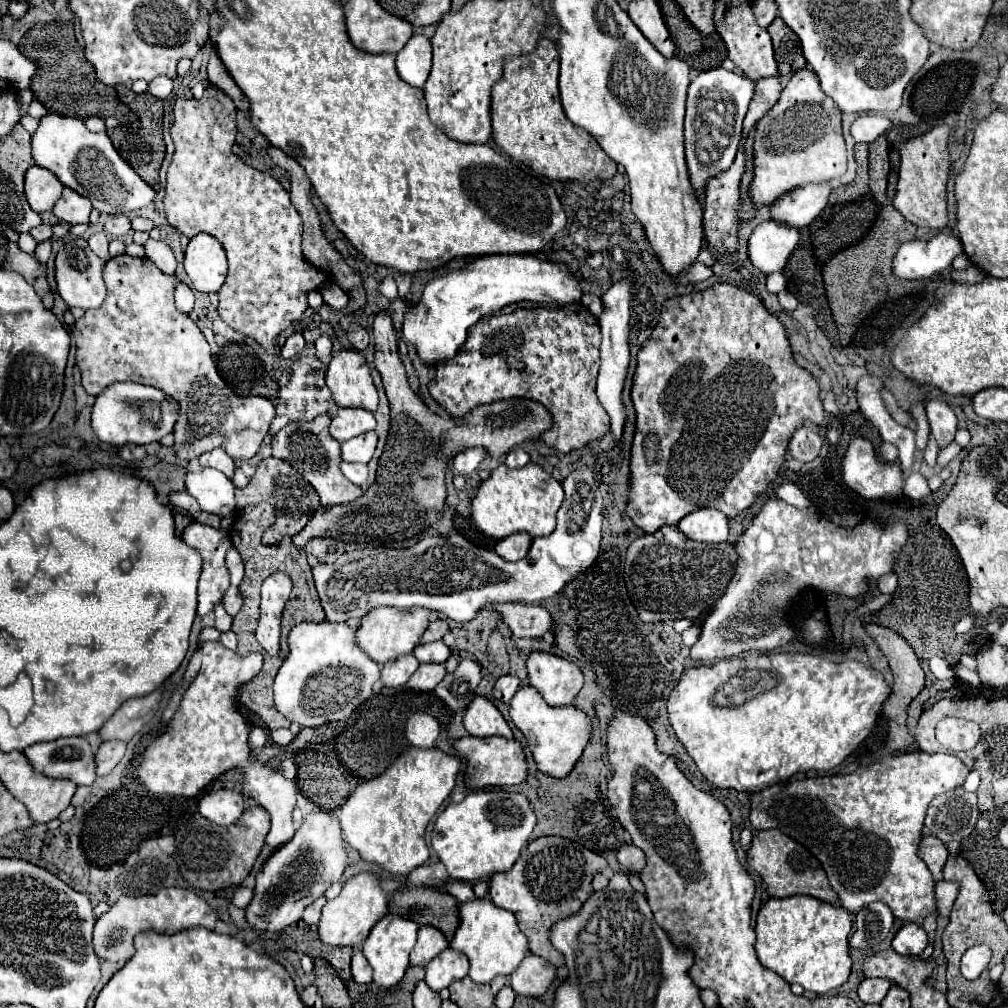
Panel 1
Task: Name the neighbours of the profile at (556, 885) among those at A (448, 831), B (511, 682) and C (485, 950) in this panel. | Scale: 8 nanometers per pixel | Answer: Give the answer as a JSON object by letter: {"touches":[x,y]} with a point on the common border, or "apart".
{"A":{"touches":[514,863]},"B":"apart","C":{"touches":[515,919]}}

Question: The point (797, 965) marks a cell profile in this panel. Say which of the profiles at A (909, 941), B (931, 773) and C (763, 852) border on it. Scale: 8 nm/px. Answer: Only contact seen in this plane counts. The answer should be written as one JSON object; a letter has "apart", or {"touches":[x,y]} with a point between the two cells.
{"A":"apart","B":{"touches":[844,907]},"C":{"touches":[807,895]}}

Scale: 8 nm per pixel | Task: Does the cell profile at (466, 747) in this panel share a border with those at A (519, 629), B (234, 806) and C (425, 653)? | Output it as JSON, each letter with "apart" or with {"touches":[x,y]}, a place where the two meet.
{"A":"apart","B":"apart","C":"apart"}

